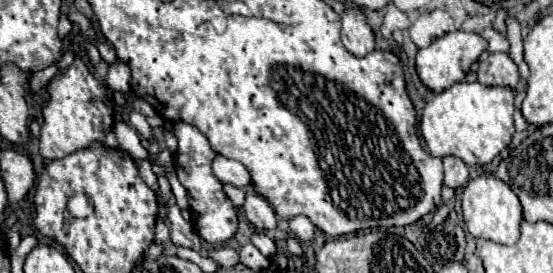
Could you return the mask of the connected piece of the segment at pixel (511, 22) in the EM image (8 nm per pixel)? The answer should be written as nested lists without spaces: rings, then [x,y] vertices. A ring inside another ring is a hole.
[[[508,16],[506,18],[506,38],[508,38],[508,42],[510,42],[510,56],[512,56],[512,60],[516,62],[516,66],[520,68],[520,74],[522,74],[522,78],[526,78],[528,76],[528,68],[526,68],[526,64],[524,64],[524,58],[522,58],[522,26],[520,26],[520,22],[516,20],[516,18],[512,18],[512,16]]]

